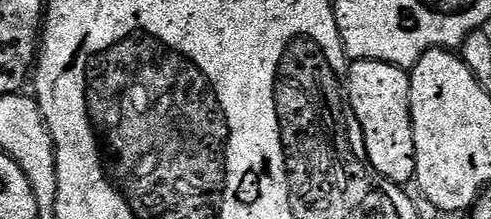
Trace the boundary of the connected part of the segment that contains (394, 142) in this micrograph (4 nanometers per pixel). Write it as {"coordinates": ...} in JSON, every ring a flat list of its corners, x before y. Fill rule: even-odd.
{"coordinates":[[353,61,348,68,348,103,356,121,357,131,364,134,370,165,393,184,409,185,414,180,416,170,409,71,392,66,388,62]]}

